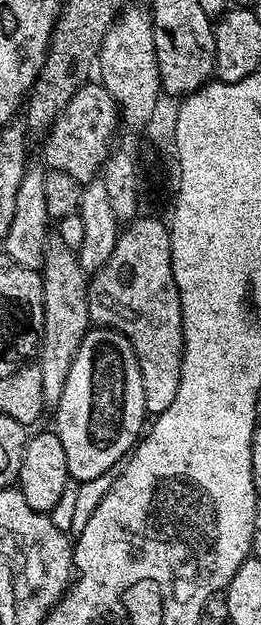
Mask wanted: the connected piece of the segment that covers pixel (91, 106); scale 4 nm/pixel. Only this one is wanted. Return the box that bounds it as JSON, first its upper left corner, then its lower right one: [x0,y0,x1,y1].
[41,82,120,182]

